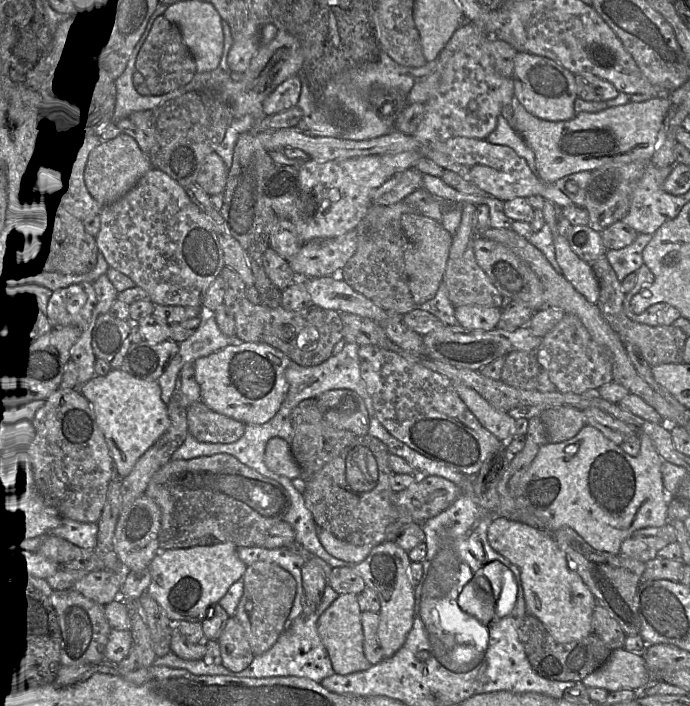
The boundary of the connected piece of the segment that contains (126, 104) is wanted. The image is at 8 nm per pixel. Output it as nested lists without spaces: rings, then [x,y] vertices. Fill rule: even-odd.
[[[140,49],[132,52],[124,72],[114,81],[116,101],[112,118],[113,123],[123,118],[129,118],[133,112],[156,108],[175,97],[183,95],[181,90],[175,90],[171,94],[167,93],[160,96],[142,96],[136,91],[133,85],[133,74],[136,71],[136,58]]]

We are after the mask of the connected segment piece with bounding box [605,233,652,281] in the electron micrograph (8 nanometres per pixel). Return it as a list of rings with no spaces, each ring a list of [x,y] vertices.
[[[638,233],[635,240],[621,249],[607,250],[605,253],[619,281],[636,271],[644,264],[643,250],[652,238],[652,234]]]

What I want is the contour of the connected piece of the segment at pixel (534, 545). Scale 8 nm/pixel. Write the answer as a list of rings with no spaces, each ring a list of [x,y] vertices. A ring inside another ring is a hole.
[[[496,517],[488,528],[487,537],[496,552],[519,567],[527,615],[539,619],[556,642],[570,643],[593,633],[595,597],[579,574],[570,568],[552,533]]]

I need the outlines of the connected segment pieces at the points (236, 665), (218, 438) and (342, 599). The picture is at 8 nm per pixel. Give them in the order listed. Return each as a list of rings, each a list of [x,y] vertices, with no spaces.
[[[235,616],[227,620],[217,642],[221,653],[221,665],[227,670],[238,673],[252,663],[255,655],[243,627]]]
[[[203,401],[189,405],[186,418],[188,433],[199,442],[230,444],[245,432],[246,424],[211,410]]]
[[[353,593],[339,595],[320,615],[317,622],[318,635],[329,654],[333,671],[340,675],[363,671],[371,666],[363,651],[362,611],[360,610],[357,596]]]

